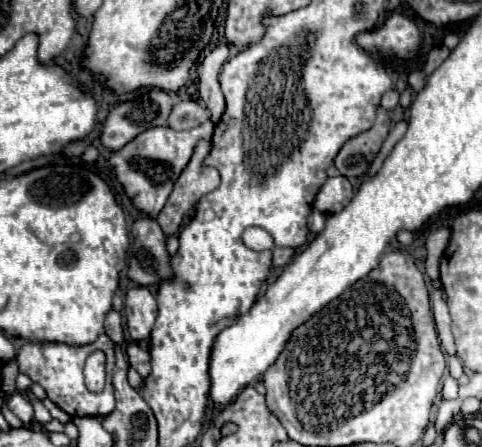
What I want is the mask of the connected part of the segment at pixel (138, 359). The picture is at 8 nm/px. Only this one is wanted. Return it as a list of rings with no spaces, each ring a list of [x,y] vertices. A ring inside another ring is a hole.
[[[127,342],[127,348],[125,348],[125,354],[129,358],[129,364],[131,368],[135,368],[141,378],[145,378],[149,372],[151,372],[151,364],[149,364],[149,352],[139,348],[137,342]]]

